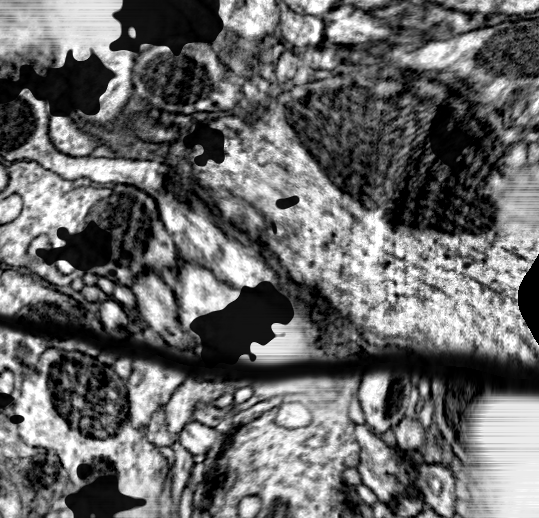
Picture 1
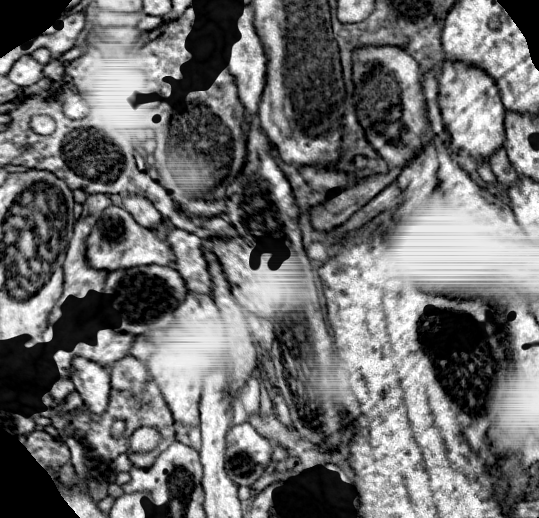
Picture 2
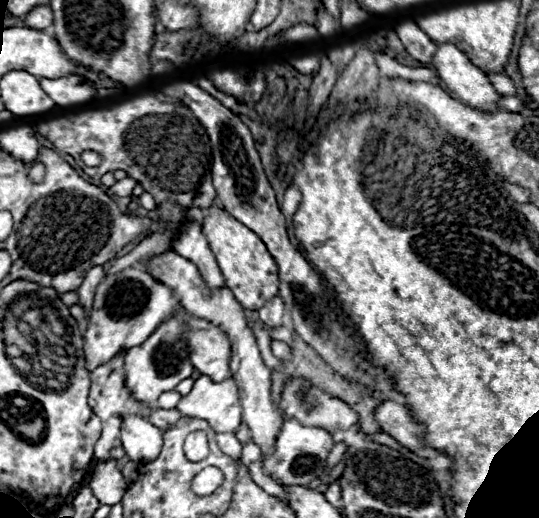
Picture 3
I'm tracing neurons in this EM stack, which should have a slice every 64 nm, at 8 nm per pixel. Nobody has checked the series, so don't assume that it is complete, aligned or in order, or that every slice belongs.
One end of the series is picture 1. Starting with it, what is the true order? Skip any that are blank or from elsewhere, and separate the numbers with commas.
1, 3, 2

